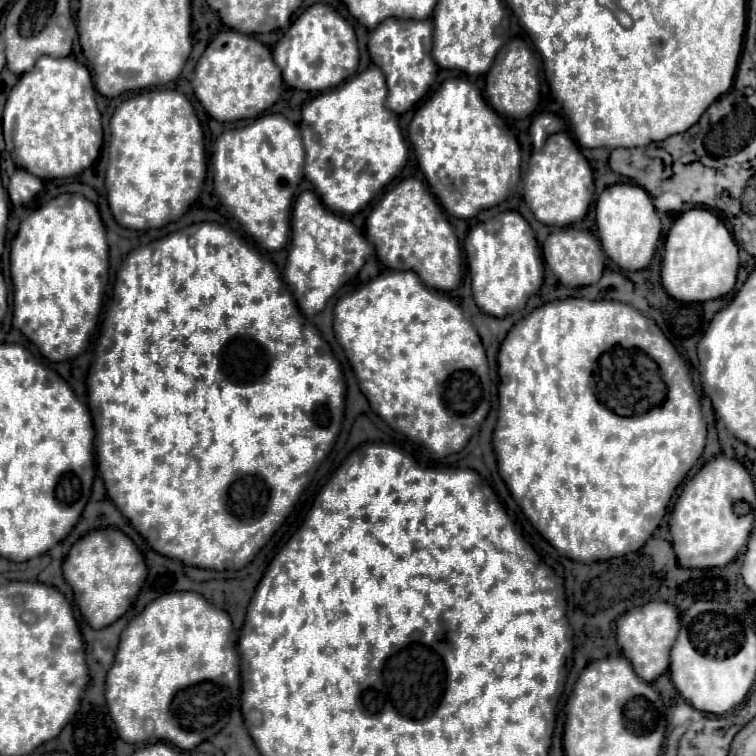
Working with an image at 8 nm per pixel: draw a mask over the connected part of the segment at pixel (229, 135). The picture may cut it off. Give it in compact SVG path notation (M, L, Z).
M280 113L258 117L246 127L224 131L216 139L212 155L214 191L224 209L234 215L242 229L268 251L278 251L288 243L290 211L296 187L306 177L306 152L300 129Z

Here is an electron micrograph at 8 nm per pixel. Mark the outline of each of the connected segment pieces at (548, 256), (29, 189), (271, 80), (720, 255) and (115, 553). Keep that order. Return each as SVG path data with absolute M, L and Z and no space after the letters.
M560 229L548 235L544 243L544 261L552 269L552 273L558 277L558 281L566 287L584 287L598 283L604 271L606 255L600 249L600 241L590 231L580 229Z
M18 169L10 177L10 183L8 183L10 202L14 207L27 205L42 192L43 188L44 181L42 179L38 179L36 175L32 175L32 173L24 171L24 169Z
M234 29L220 31L198 59L192 89L196 99L216 121L238 121L258 117L270 109L282 89L282 75L276 67L270 49L250 35L236 33Z
M688 209L672 225L664 243L662 285L682 303L710 301L728 295L736 285L738 245L726 225L706 209Z
M112 527L92 531L74 543L62 571L64 579L74 591L80 613L94 629L102 629L118 621L138 597L140 587L148 575L148 567L140 549L128 535Z

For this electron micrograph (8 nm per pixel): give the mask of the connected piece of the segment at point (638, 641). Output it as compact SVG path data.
M650 601L648 605L624 613L624 617L616 623L616 639L622 647L624 657L628 657L636 669L636 675L644 681L658 679L668 669L670 649L676 641L676 633L680 629L680 617L674 605L664 601Z

